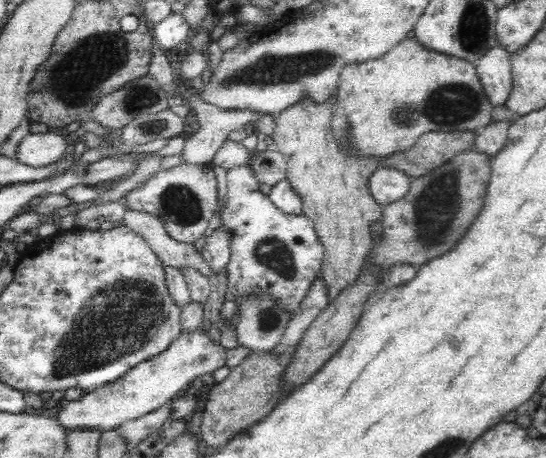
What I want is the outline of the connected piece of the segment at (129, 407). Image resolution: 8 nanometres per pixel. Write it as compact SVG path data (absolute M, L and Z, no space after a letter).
M198 326L196 330L182 330L178 338L174 338L164 352L136 364L116 382L86 394L78 402L70 402L68 406L64 406L64 410L58 414L58 422L66 430L76 430L86 426L88 430L114 432L120 424L136 420L142 414L156 412L164 404L172 402L174 398L178 398L178 392L184 390L188 384L192 384L196 378L202 378L204 374L210 372L214 374L216 370L224 368L228 362L226 354L228 350L224 350L222 344L216 344L212 336L202 330L202 326Z

